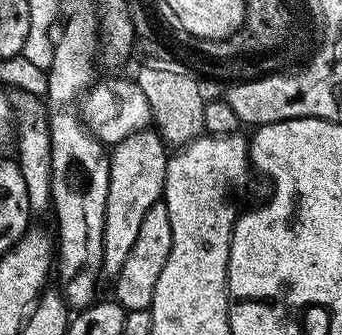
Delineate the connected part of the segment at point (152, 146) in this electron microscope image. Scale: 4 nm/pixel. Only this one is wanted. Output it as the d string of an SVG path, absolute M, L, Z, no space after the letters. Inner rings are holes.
M151 128L143 129L141 133L130 135L122 139L122 143L111 146L108 162L110 187L102 235L102 273L105 278L114 279L118 271L122 271L122 263L126 263L130 247L134 247L134 239L138 239L142 218L146 216L146 211L150 211L150 207L154 207L156 201L163 198L169 156L164 138Z

